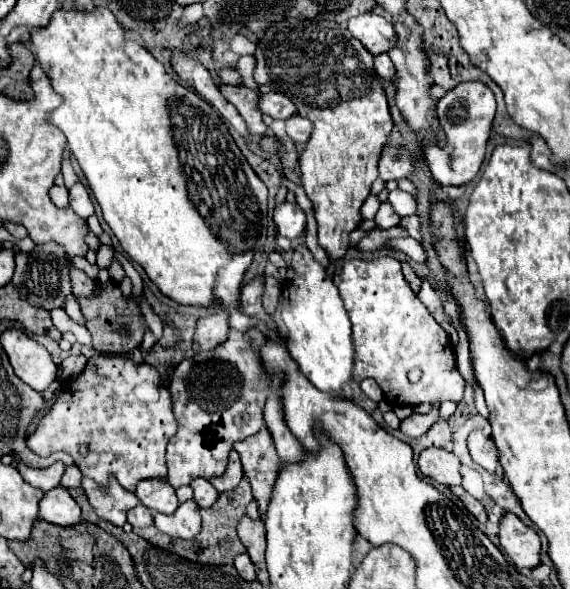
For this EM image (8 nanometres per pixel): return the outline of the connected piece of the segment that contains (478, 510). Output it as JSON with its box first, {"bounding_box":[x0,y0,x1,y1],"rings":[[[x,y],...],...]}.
{"bounding_box":[451,487,487,523],"rings":[[[451,487],[451,491],[463,501],[463,505],[465,505],[481,523],[487,521],[487,513],[485,513],[485,507],[481,505],[481,501],[477,501],[473,495],[469,495],[463,487]]]}

